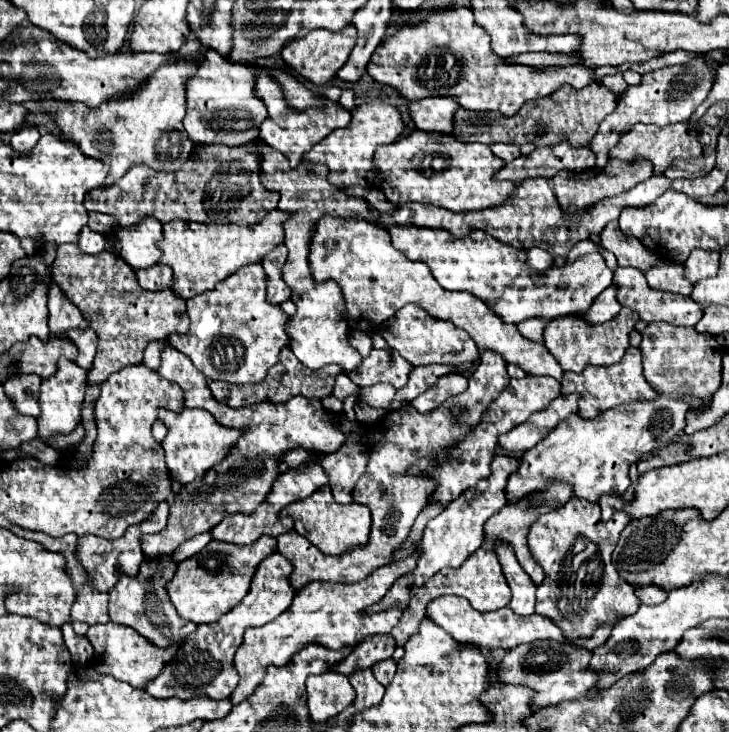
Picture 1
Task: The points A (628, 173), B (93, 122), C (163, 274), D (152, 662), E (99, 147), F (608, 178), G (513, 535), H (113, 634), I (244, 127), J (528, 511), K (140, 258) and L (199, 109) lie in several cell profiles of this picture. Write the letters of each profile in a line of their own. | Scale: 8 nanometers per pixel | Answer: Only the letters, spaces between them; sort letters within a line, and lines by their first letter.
A F
B E
C
D H
G J
I L
K

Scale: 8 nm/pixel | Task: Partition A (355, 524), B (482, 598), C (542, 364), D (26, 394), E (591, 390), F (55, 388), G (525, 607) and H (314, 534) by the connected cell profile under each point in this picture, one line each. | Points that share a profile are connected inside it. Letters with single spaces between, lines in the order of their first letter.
A H
B
C
D
E
F
G

